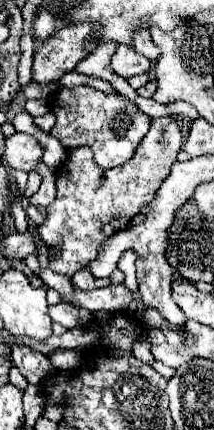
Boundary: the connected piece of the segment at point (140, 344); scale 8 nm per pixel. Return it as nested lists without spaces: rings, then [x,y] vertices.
[[[138,339],[138,341],[134,343],[134,355],[136,355],[138,359],[150,363],[150,365],[154,363],[154,357],[152,357],[152,353],[150,353],[150,343],[144,341],[144,339]]]

